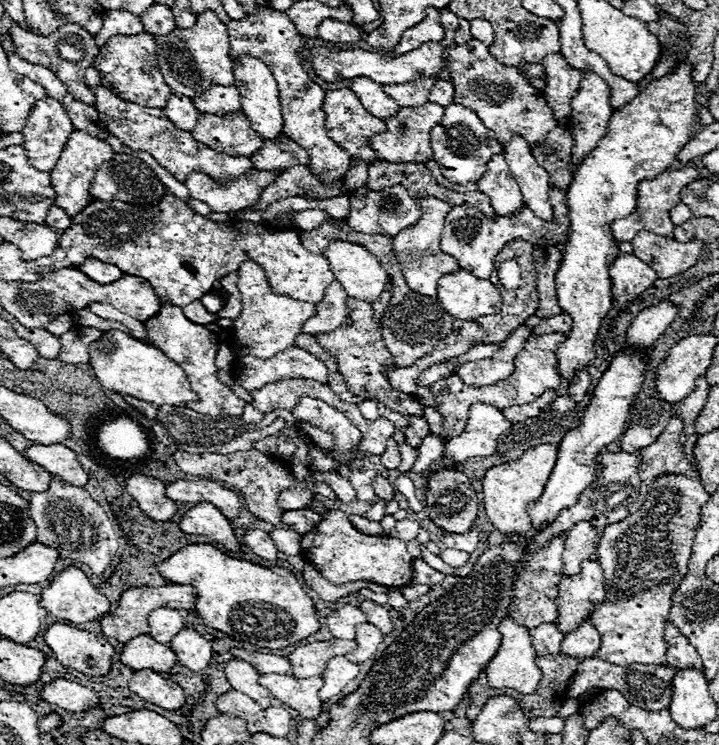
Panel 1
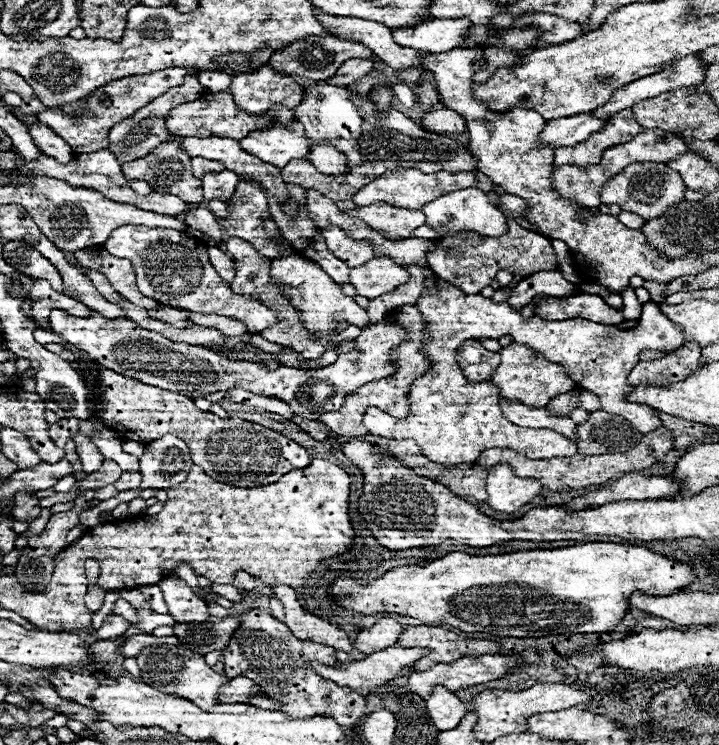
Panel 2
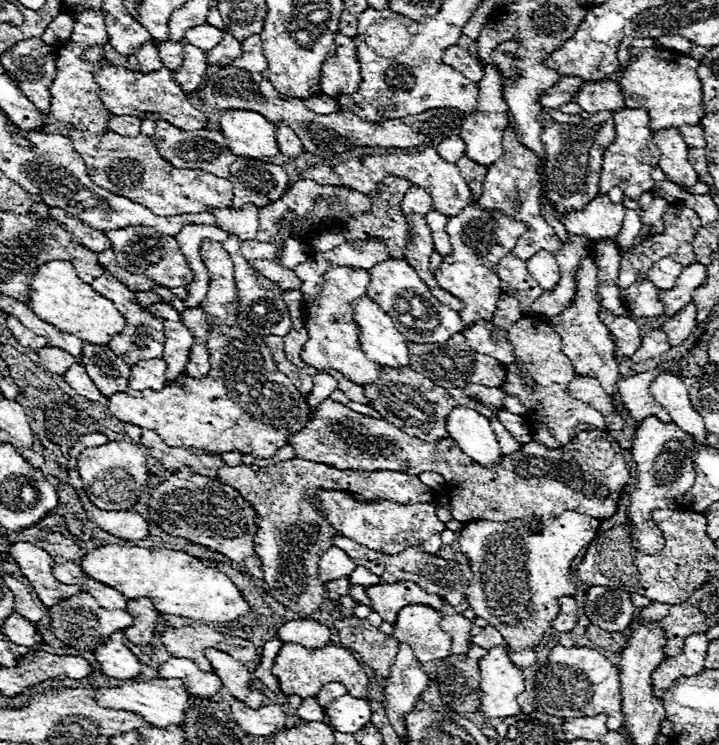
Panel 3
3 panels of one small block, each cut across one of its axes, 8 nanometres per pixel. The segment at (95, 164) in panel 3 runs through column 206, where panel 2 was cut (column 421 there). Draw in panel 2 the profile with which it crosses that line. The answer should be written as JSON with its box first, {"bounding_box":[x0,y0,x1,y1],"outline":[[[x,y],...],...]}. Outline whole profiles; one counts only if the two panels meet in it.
{"bounding_box":[354,170,494,210],"outline":[[[402,170],[402,172],[386,172],[382,176],[378,176],[374,182],[370,182],[368,186],[364,186],[362,190],[358,190],[354,194],[354,202],[358,206],[370,206],[376,202],[386,202],[390,206],[396,208],[408,208],[408,210],[422,210],[424,204],[440,198],[440,194],[448,194],[452,190],[464,190],[468,186],[476,186],[484,192],[494,190],[494,184],[490,178],[486,178],[480,172],[458,172],[458,174],[450,174],[450,172],[436,172],[436,174],[422,174],[420,170]]]}

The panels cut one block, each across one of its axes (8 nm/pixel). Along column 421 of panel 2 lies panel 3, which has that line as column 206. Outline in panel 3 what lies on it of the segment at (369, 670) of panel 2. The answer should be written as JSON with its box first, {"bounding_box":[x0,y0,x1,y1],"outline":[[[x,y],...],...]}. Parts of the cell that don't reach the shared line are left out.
{"bounding_box":[204,648,264,708],"outline":[[[208,648],[204,650],[206,658],[212,664],[212,670],[216,670],[216,674],[220,674],[220,680],[224,682],[224,688],[240,702],[244,702],[246,706],[252,708],[260,708],[264,702],[262,692],[252,688],[252,680],[250,680],[250,672],[246,670],[246,666],[242,662],[238,662],[236,658],[232,658],[226,652]]]}

